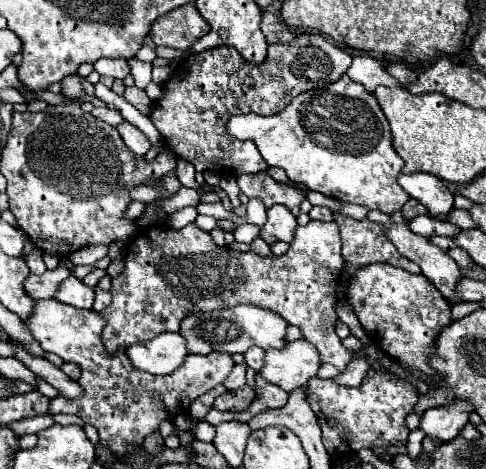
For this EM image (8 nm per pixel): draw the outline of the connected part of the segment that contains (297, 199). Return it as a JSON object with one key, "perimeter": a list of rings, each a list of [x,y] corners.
{"perimeter":[[[266,171],[256,175],[242,175],[238,177],[238,185],[246,197],[256,197],[266,207],[280,203],[292,209],[298,207],[304,199],[304,193],[294,183],[278,183]]]}

